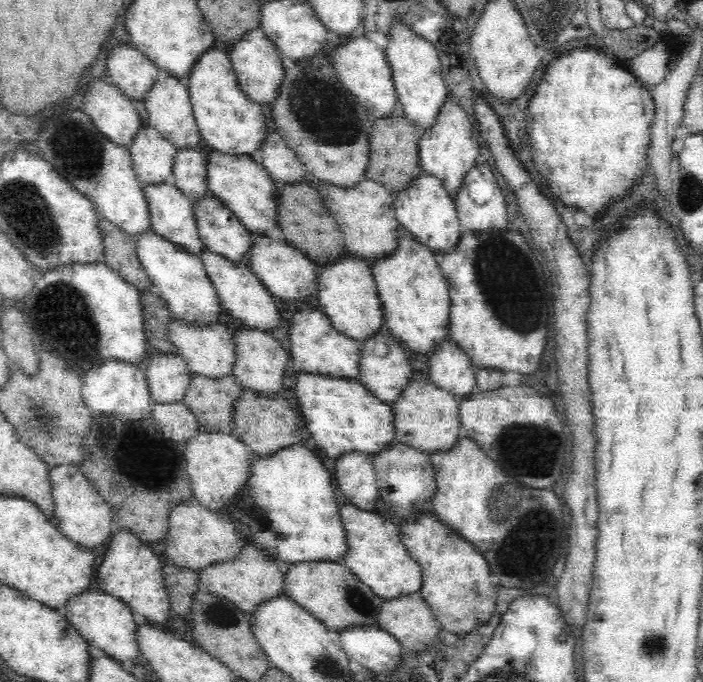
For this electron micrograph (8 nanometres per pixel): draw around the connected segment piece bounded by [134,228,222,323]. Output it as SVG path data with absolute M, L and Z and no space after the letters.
M146 229L134 236L135 256L146 271L154 291L165 302L171 316L188 323L212 323L221 321L222 308L216 291L208 280L200 255L184 250L153 231Z

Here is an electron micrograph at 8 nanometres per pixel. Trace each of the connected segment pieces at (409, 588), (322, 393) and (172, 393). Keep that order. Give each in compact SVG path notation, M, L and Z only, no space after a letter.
M350 501L342 502L338 512L346 541L342 562L348 564L360 582L369 586L381 599L391 599L419 590L422 581L420 565L407 553L393 520L377 510L362 510Z
M296 371L294 396L308 442L326 450L330 458L346 451L373 455L396 438L391 404L374 396L358 379Z
M149 349L147 360L142 368L145 371L146 382L149 388L149 398L151 401L159 403L182 402L184 391L190 380L190 370L184 358L178 354L165 354L164 352Z

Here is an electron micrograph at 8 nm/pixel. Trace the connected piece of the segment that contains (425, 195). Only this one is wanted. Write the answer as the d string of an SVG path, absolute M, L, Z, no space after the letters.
M420 173L393 195L395 217L400 226L414 235L418 242L432 250L448 250L453 247L461 231L455 209L454 199L446 191L442 181L428 173Z

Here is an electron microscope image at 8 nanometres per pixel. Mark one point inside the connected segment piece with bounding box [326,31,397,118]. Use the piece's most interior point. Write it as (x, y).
(361, 65)

